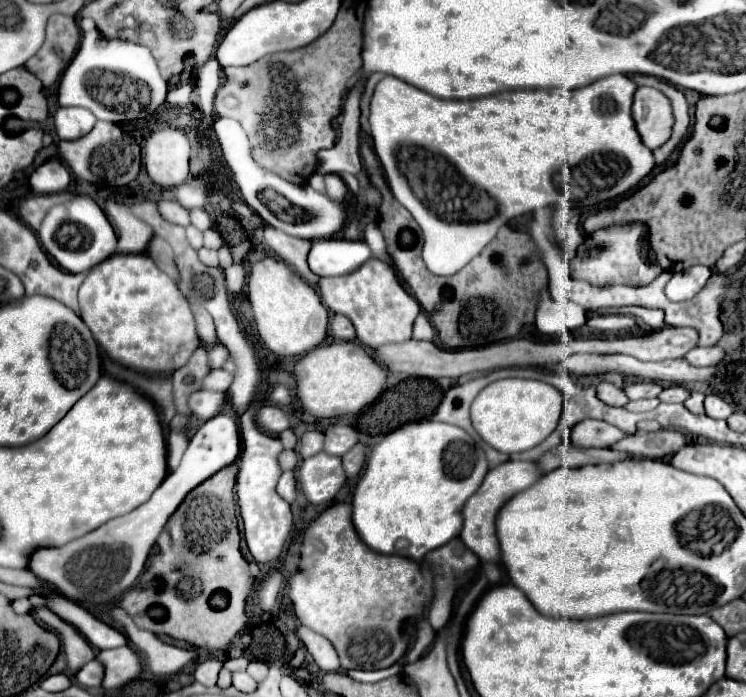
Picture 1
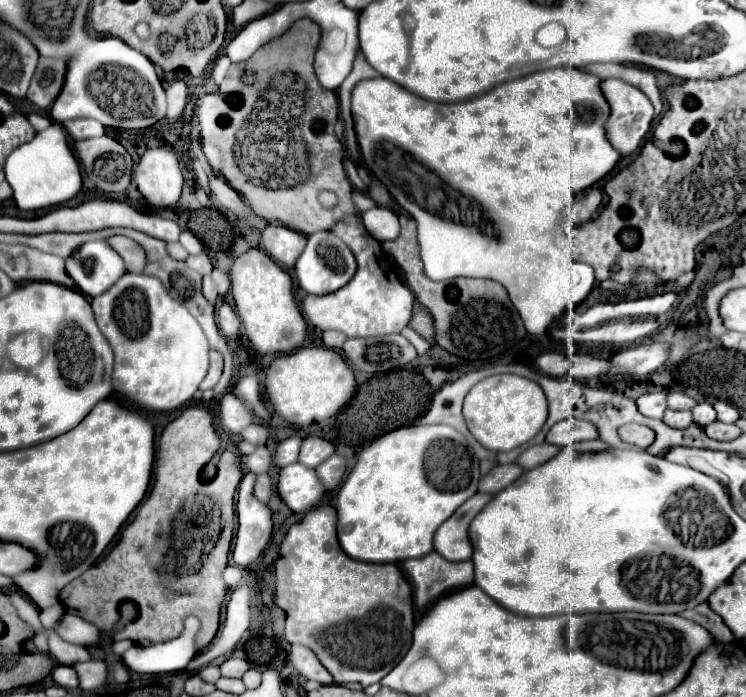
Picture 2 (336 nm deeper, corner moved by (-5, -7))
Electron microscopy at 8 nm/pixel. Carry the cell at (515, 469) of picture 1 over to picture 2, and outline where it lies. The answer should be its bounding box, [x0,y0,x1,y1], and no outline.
[434,492,492,562]

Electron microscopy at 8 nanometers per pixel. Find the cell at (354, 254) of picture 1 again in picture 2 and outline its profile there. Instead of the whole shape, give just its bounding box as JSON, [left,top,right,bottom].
[294,232,356,294]

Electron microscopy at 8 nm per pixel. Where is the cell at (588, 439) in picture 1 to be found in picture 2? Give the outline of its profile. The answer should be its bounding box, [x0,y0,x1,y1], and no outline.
[546,418,598,446]

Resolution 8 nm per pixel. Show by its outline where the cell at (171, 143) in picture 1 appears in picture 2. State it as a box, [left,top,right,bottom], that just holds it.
[134,146,184,208]

